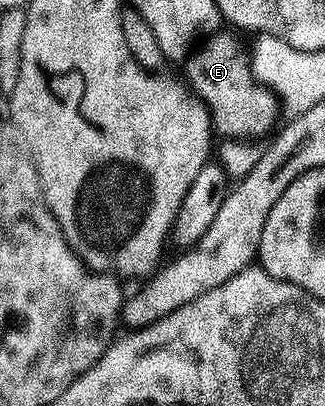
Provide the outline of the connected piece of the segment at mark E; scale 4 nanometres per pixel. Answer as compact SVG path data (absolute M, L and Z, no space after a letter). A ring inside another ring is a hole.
M219 30L205 37L184 61L185 83L210 111L210 123L219 137L227 140L254 140L280 120L278 97L259 84L250 69L247 49L233 36L233 31Z

